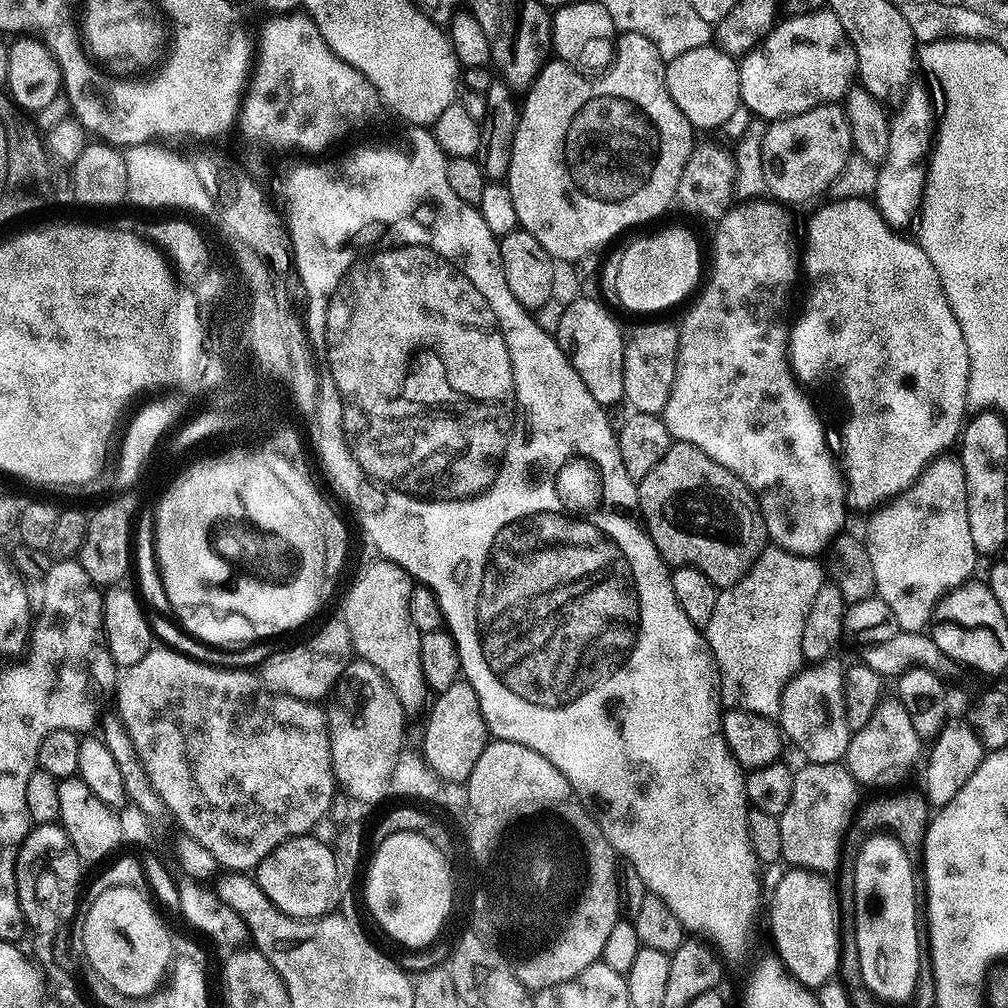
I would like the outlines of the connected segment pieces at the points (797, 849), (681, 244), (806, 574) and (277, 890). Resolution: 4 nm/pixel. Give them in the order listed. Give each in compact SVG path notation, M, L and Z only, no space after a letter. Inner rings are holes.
M804 762L801 765L801 768L796 768L794 772L790 802L779 815L782 830L782 860L783 863L786 862L785 865L793 868L832 874L840 867L848 829L851 828L858 805L861 803L861 789L843 763Z
M664 228L653 236L644 236L622 251L622 267L618 269L619 307L632 312L664 312L675 304L680 304L688 295L693 295L692 287L700 280L700 244L688 228Z
M768 546L737 584L719 589L718 602L714 602L714 615L710 617L706 629L706 639L712 658L716 661L720 678L720 702L725 709L741 708L750 714L779 717L784 687L805 663L802 626L806 626L806 614L810 614L810 602L814 602L814 594L818 594L824 583L826 572L819 559Z
M316 834L290 838L282 842L254 870L254 879L287 916L299 920L314 920L317 916L327 916L333 911L332 903L338 898L336 883L337 871L334 866L334 854L331 843L322 841Z

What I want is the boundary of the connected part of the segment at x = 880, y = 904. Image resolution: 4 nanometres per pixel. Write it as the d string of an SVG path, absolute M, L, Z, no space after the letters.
M877 834L874 836L865 839L864 843L859 845L858 851L856 853L856 865L854 866L854 906L856 907L856 945L858 946L858 962L860 963L860 978L863 984L863 987L866 989L869 988L870 991L873 992L874 995L877 996L880 1000L885 1000L888 1004L904 1004L907 1002L908 999L911 998L912 995L916 992L916 983L920 980L920 940L922 944L922 928L916 925L916 880L918 884L918 876L914 873L914 865L910 862L910 858L906 854L906 850L903 846L895 840L895 837L889 836L887 834Z

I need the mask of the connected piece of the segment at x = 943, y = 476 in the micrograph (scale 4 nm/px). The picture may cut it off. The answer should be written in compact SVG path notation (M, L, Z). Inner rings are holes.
M945 454L937 456L927 468L924 469L918 479L905 492L901 492L887 504L875 511L872 522L868 526L868 536L866 535L866 547L868 557L870 558L870 566L874 570L874 582L876 583L875 595L882 598L882 602L886 602L886 606L890 606L890 611L894 614L894 618L898 618L898 626L902 632L924 632L931 625L934 610L938 606L941 599L948 595L949 592L955 591L960 584L967 584L973 579L976 568L976 559L978 553L974 546L974 538L970 538L970 521L966 515L966 476L962 474L962 466L959 459L953 458L951 455Z

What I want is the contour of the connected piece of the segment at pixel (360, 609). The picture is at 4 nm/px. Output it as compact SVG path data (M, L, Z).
M376 558L360 572L352 589L344 596L342 619L352 635L352 647L361 660L370 662L384 675L386 682L402 702L405 713L412 714L425 704L430 689L422 672L419 646L422 633L410 618L410 594L414 581L405 568L392 561Z

